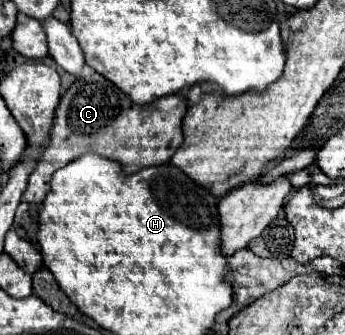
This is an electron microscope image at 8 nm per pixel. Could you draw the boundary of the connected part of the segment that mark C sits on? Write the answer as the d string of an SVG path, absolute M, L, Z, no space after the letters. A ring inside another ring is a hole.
M99 73L91 75L89 79L77 79L61 97L51 129L51 143L43 151L35 171L29 177L23 203L39 205L49 191L53 173L89 151L119 161L127 173L169 163L169 159L183 143L181 123L185 113L187 99L183 95L169 95L147 105L135 105L119 87L115 87Z

